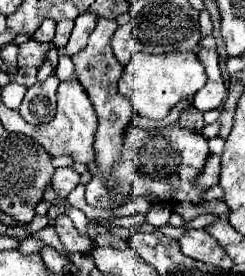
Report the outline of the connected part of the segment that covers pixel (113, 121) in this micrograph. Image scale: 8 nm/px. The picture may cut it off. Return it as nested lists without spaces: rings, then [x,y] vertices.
[[[99,18],[93,34],[89,36],[89,44],[71,58],[75,64],[75,74],[79,76],[83,88],[87,90],[91,104],[95,106],[95,112],[99,116],[99,126],[95,132],[95,158],[99,162],[99,176],[107,186],[111,184],[109,170],[111,170],[113,162],[121,158],[123,128],[131,120],[131,116],[135,114],[131,108],[131,102],[123,94],[119,94],[119,90],[117,90],[117,82],[123,76],[123,66],[115,60],[111,46],[109,46],[109,40],[111,40],[113,32],[117,30],[117,26],[119,24],[113,18]]]

